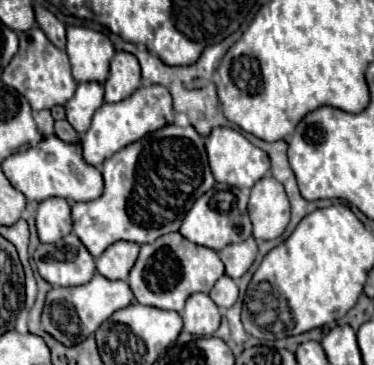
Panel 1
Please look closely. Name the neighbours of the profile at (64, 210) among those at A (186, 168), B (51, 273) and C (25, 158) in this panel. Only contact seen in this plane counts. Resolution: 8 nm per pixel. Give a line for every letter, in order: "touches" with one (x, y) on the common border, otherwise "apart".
A: touches (71, 217)
B: touches (56, 240)
C: touches (55, 196)

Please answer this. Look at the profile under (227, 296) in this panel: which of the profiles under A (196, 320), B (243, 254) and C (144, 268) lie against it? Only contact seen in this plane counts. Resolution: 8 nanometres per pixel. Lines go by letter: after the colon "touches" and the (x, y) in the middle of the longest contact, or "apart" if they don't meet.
A: touches (214, 303)
B: touches (230, 277)
C: touches (215, 282)

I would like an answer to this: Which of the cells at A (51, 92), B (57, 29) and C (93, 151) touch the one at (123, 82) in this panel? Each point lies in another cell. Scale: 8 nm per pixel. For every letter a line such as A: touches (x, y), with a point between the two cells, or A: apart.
A: apart
B: apart
C: touches (124, 98)

